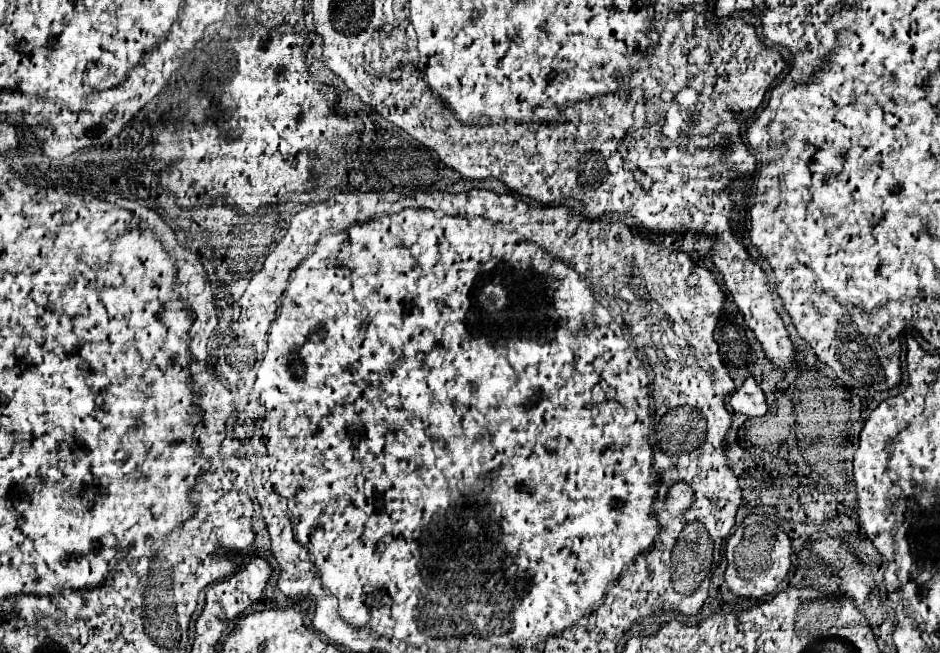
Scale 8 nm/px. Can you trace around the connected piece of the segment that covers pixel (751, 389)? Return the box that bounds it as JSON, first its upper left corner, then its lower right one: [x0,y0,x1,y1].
[729,377,767,417]

